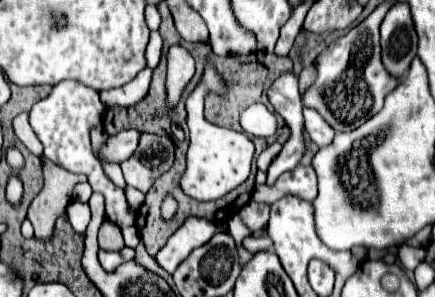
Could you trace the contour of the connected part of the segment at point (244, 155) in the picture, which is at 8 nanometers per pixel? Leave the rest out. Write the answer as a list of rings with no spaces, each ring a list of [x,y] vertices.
[[[212,63],[206,65],[202,83],[196,87],[196,91],[192,91],[192,95],[188,97],[188,105],[186,105],[188,129],[190,129],[190,149],[188,149],[188,157],[186,157],[188,171],[182,175],[182,189],[198,201],[220,199],[228,191],[242,185],[250,175],[250,165],[252,165],[252,157],[254,157],[254,143],[246,133],[224,129],[224,127],[212,125],[210,121],[204,119],[202,111],[204,111],[206,93],[226,93],[226,85],[224,85],[222,77],[216,73]]]

